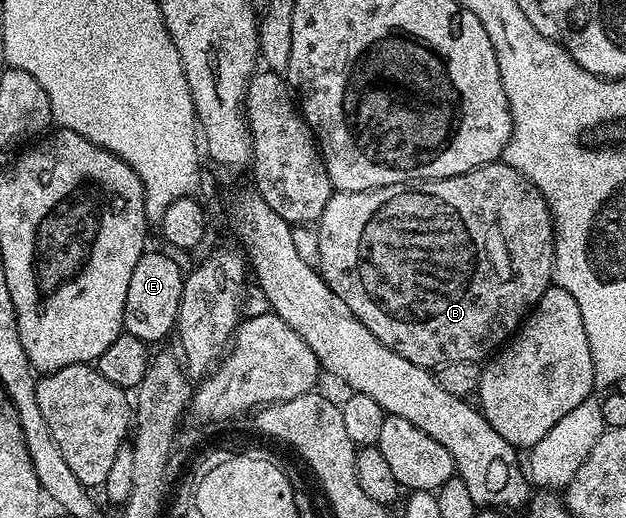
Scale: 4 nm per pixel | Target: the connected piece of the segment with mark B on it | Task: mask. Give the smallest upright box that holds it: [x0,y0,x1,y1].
[315,161,553,369]

